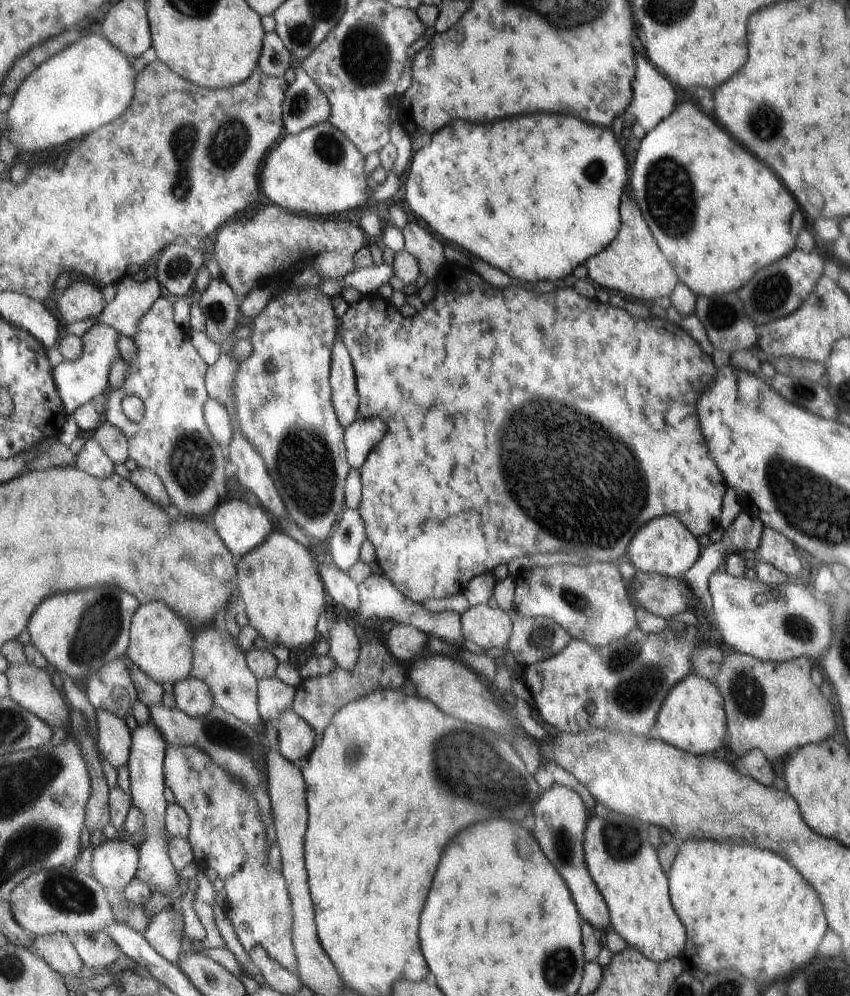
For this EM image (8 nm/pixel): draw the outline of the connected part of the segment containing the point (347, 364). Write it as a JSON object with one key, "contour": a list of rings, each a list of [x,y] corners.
{"contour":[[[342,335],[334,346],[333,395],[341,423],[350,428],[361,418],[361,394],[357,383],[355,362],[344,344]]]}

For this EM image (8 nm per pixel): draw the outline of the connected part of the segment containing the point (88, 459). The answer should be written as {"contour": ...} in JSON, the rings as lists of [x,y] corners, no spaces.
{"contour":[[[91,436],[87,437],[86,446],[79,454],[77,465],[98,478],[106,479],[116,474],[114,459],[110,458],[104,448]]]}

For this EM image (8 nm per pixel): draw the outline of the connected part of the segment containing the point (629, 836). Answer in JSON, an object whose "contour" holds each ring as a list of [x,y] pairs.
{"contour":[[[610,812],[606,818],[593,814],[586,846],[590,872],[610,907],[613,927],[630,946],[656,962],[682,957],[688,949],[689,930],[674,906],[671,878],[651,841],[650,826],[618,812]]]}

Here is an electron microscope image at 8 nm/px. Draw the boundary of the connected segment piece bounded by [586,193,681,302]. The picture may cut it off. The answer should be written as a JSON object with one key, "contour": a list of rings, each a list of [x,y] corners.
{"contour":[[[628,193],[623,200],[621,206],[623,223],[620,236],[598,256],[590,258],[586,264],[592,281],[610,292],[622,291],[628,296],[648,300],[648,302],[664,296],[671,298],[681,284],[681,277],[661,245],[658,244],[657,238],[652,234],[638,202],[634,200],[634,195]]]}

